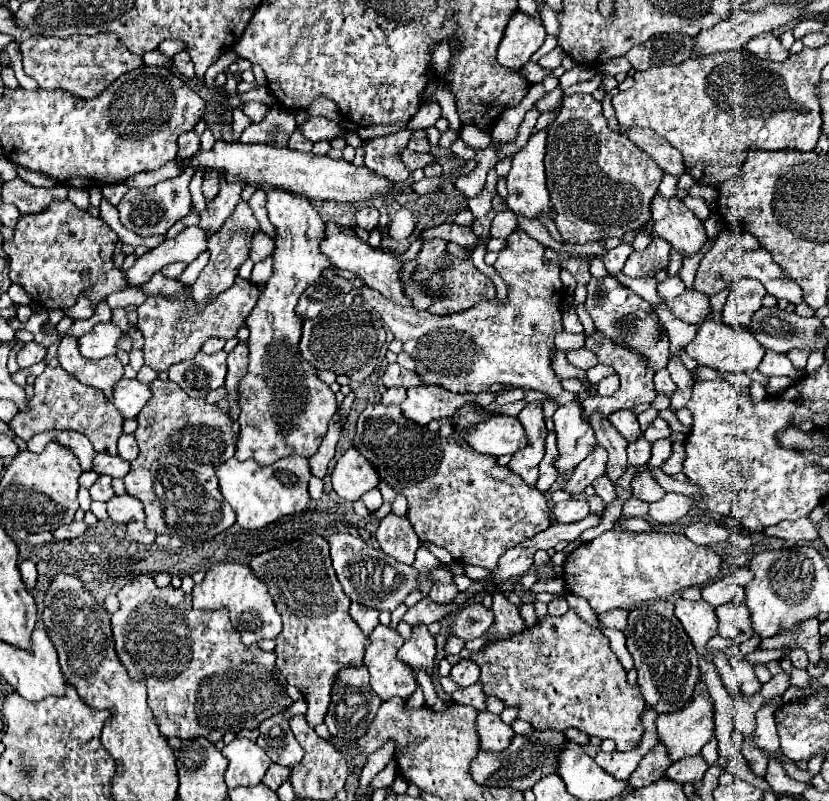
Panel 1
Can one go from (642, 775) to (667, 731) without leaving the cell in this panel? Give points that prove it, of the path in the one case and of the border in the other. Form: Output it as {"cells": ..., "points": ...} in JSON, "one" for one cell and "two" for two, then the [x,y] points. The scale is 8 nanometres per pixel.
{"cells":"two","points":[[659,743],[662,743],[667,748],[667,753],[670,755],[670,758],[673,760],[673,762]]}

